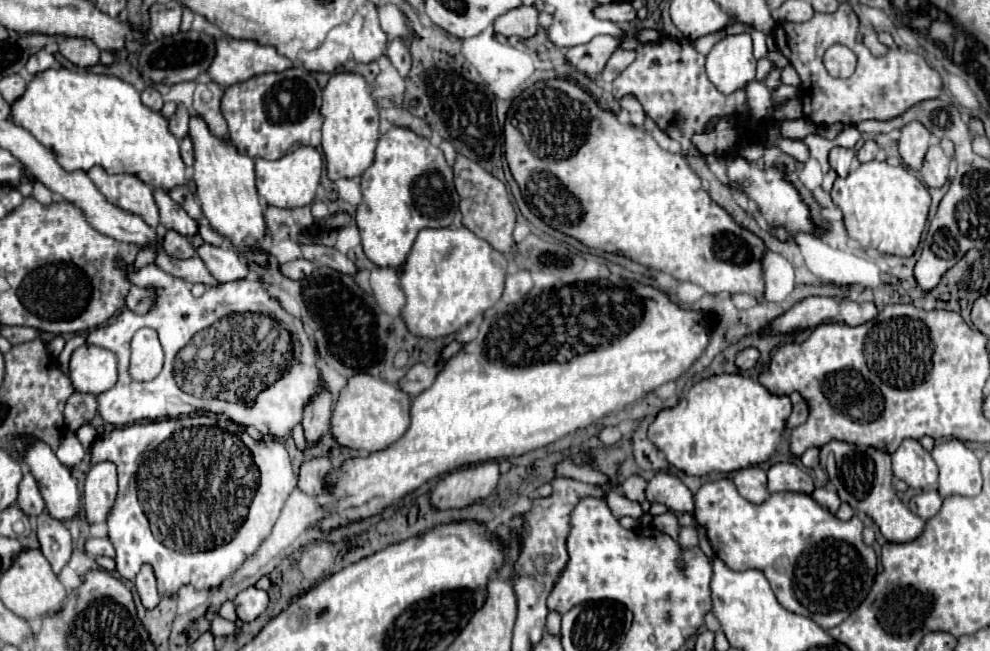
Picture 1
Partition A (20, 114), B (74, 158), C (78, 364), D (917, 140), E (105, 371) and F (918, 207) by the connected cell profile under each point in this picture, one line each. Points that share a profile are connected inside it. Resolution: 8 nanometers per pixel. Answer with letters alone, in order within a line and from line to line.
A B
C E
D
F

